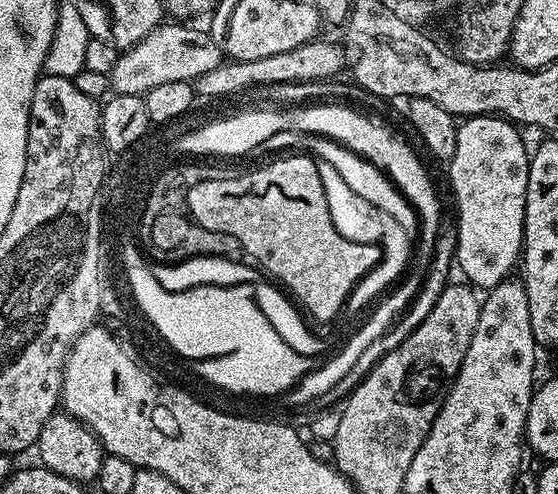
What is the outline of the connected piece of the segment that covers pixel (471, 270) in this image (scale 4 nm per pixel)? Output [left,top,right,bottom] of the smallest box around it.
[447,116,530,290]

